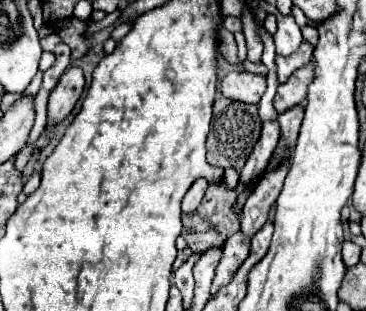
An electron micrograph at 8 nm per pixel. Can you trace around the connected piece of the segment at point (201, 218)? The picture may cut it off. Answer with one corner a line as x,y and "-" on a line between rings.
223,180
209,182
209,188
199,204
199,208
191,214
183,216
183,232
187,246
193,250
193,254
205,254
211,248
223,248
227,238
231,238
239,230
239,218
233,212
233,206
237,204
237,192
235,188
229,190

